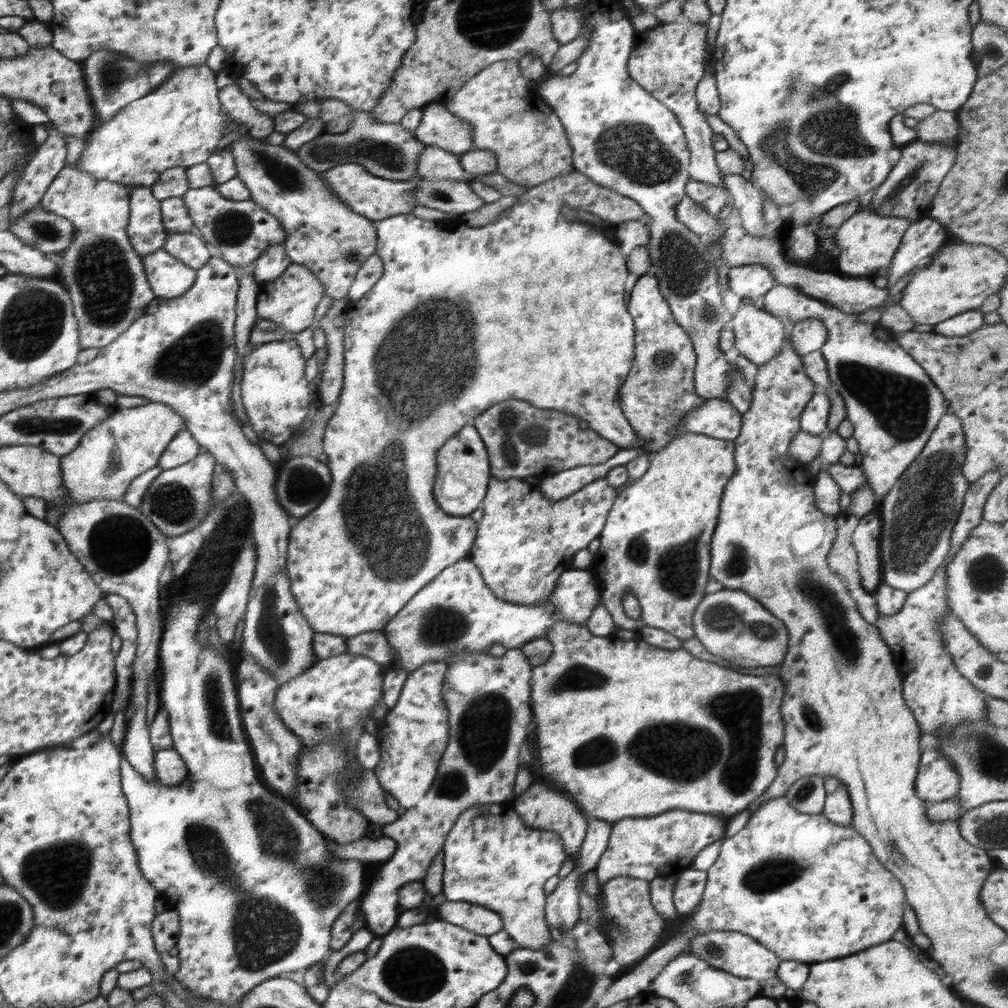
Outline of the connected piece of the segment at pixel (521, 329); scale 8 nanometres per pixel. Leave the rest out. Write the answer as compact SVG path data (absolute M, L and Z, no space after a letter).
M522 200L522 202L517 202L515 205L512 205L509 209L506 209L496 221L488 223L480 227L468 227L461 222L456 222L456 224L448 223L446 220L443 221L430 221L418 218L412 213L399 214L396 216L389 216L388 218L382 219L378 222L377 229L377 247L376 254L382 259L383 262L383 273L382 278L374 284L374 286L366 292L366 294L356 302L348 302L346 304L345 317L346 322L343 326L343 349L344 349L344 370L343 370L343 387L340 393L338 400L336 400L336 410L329 416L327 420L327 425L325 426L324 432L324 451L326 454L325 461L327 467L331 472L331 486L329 487L329 494L326 496L326 499L322 503L318 504L316 510L311 511L306 517L296 520L293 523L293 527L290 531L290 536L288 540L288 549L286 552L286 570L288 578L290 579L290 592L295 598L296 604L302 612L302 618L308 622L308 626L312 628L314 632L333 634L338 636L343 636L345 638L350 638L351 636L356 636L362 634L363 632L368 631L382 631L386 624L404 608L404 605L417 594L421 588L424 588L428 582L430 582L435 576L438 576L445 568L448 568L451 564L456 564L459 560L467 559L470 557L470 552L472 546L474 545L474 540L476 532L478 532L478 524L474 520L467 516L451 516L446 515L438 503L434 501L434 480L435 470L436 470L436 461L437 461L437 450L448 440L452 435L455 435L463 426L466 426L471 423L473 418L476 418L481 412L484 412L486 409L493 407L495 404L508 400L510 398L516 398L516 400L525 400L529 402L532 406L536 408L550 408L551 410L559 410L560 412L565 412L566 414L571 414L576 418L585 420L588 424L588 428L597 432L600 436L604 437L606 440L617 444L622 449L644 449L646 450L660 450L664 448L670 440L676 438L676 436L685 435L686 433L690 434L702 434L706 436L711 436L712 438L719 439L728 439L733 441L740 432L742 426L742 413L738 412L727 400L726 398L716 398L705 401L702 406L691 410L688 414L685 414L677 426L673 426L669 432L661 433L656 435L655 438L650 438L649 440L643 440L637 436L637 432L633 430L630 426L630 423L627 421L627 418L624 416L624 413L621 409L621 404L619 403L619 390L626 377L628 376L629 370L631 369L634 357L635 357L635 326L633 325L632 315L627 311L627 290L625 284L627 283L627 278L629 277L629 270L627 267L627 258L622 256L620 253L619 245L615 245L610 241L604 234L598 232L598 230L592 230L588 228L588 224L582 224L582 220L570 220L570 216L564 216L560 214L560 209L555 208L552 205L540 206L540 204L528 204L528 200Z

